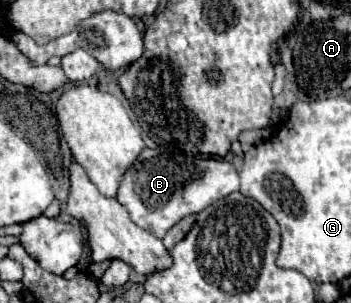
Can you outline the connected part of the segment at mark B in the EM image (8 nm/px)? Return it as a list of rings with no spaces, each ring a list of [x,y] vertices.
[[[145,148],[135,160],[135,166],[125,172],[117,200],[139,228],[163,238],[181,218],[199,214],[235,190],[239,190],[239,174],[233,162],[197,156],[197,160],[185,160],[181,168],[171,154]]]

